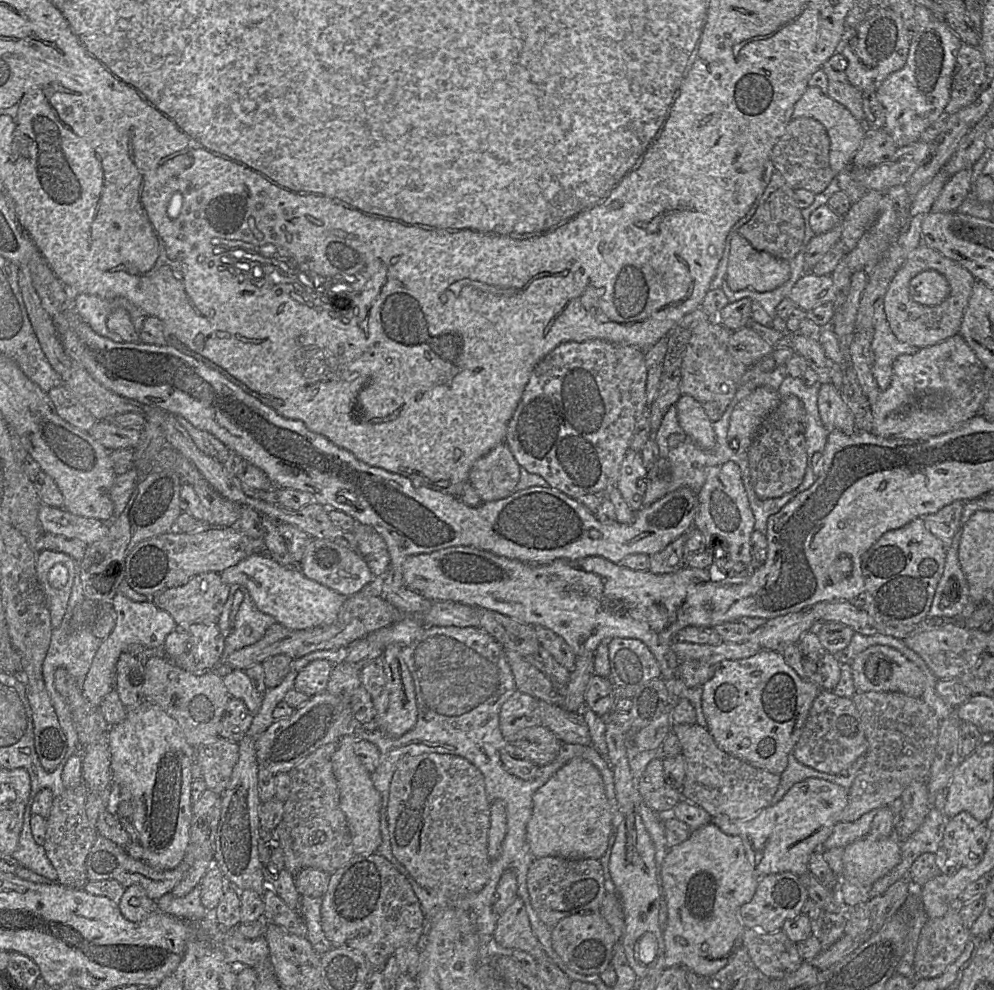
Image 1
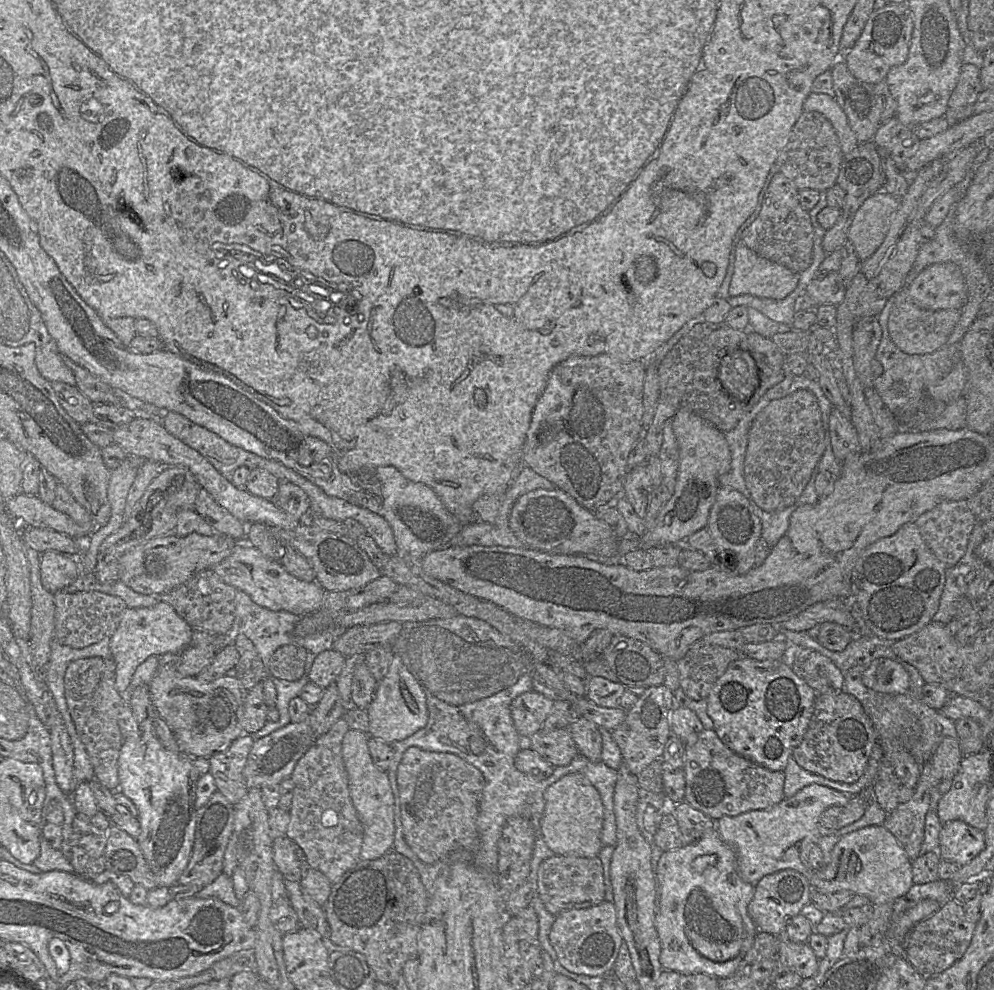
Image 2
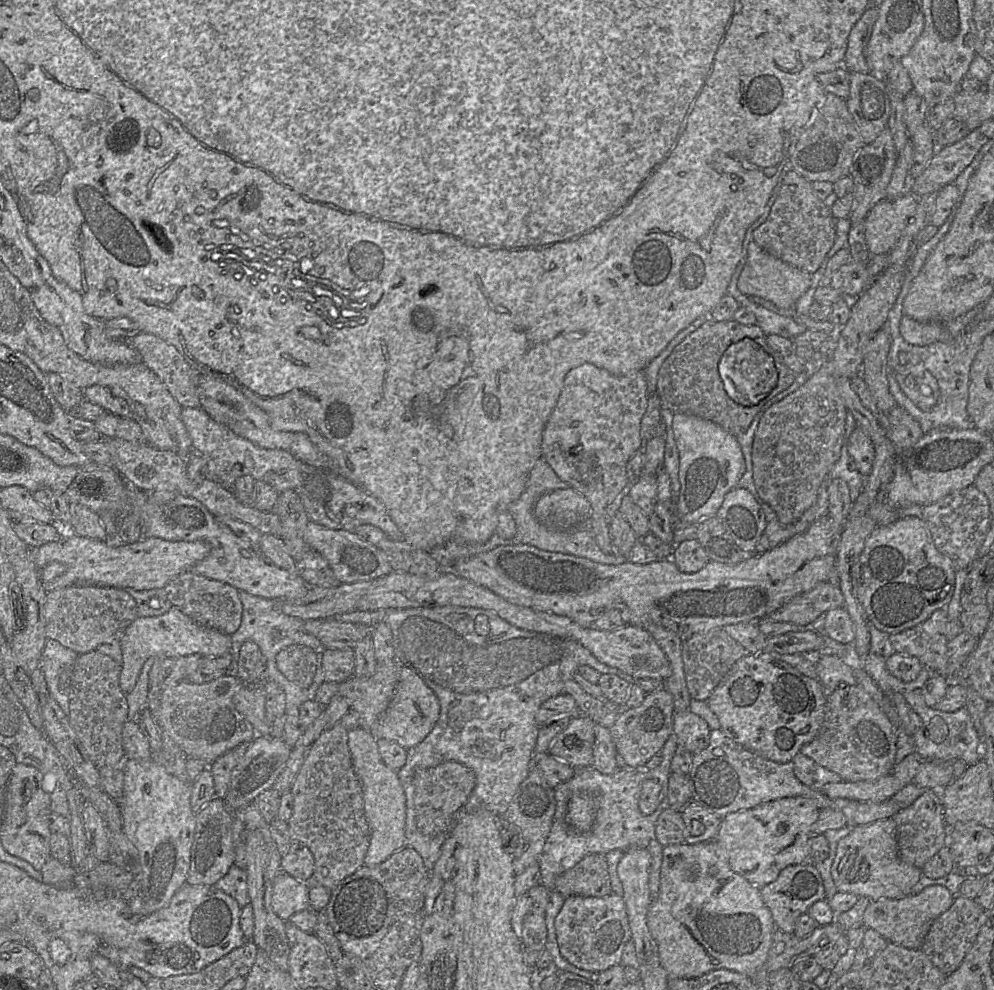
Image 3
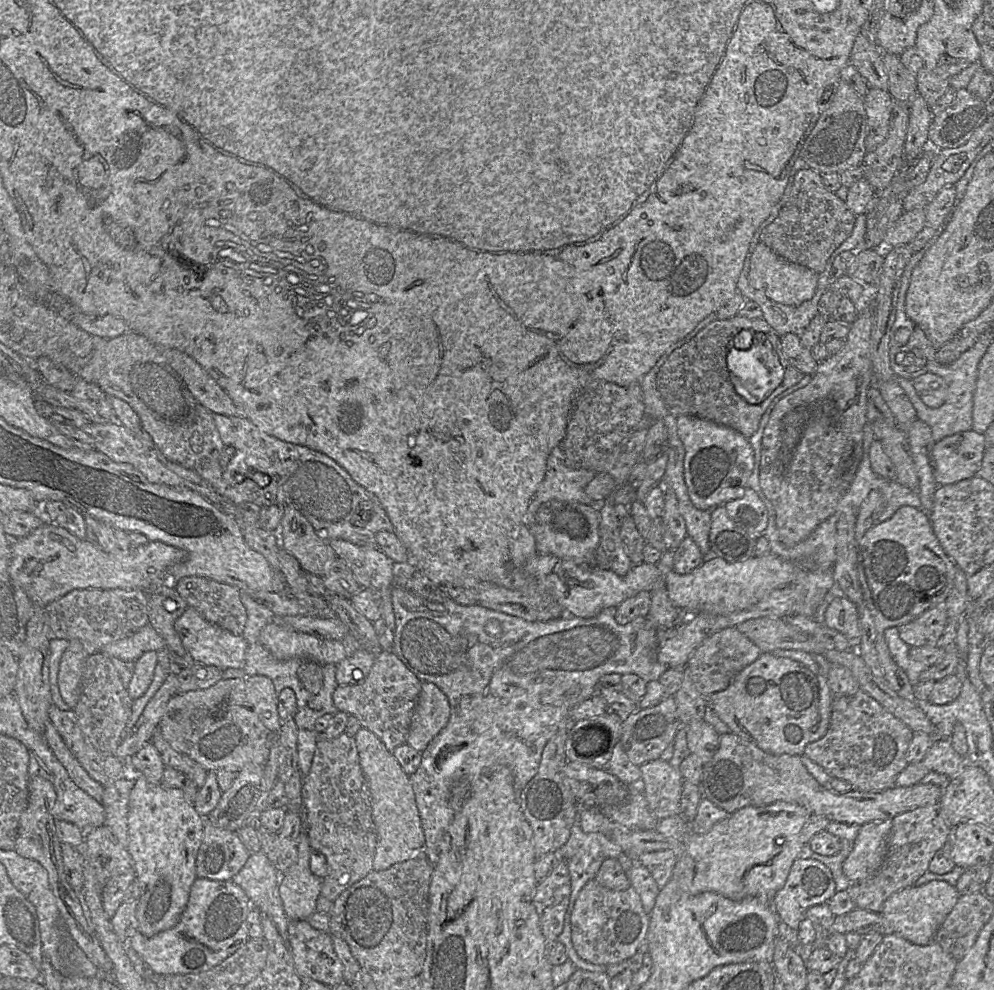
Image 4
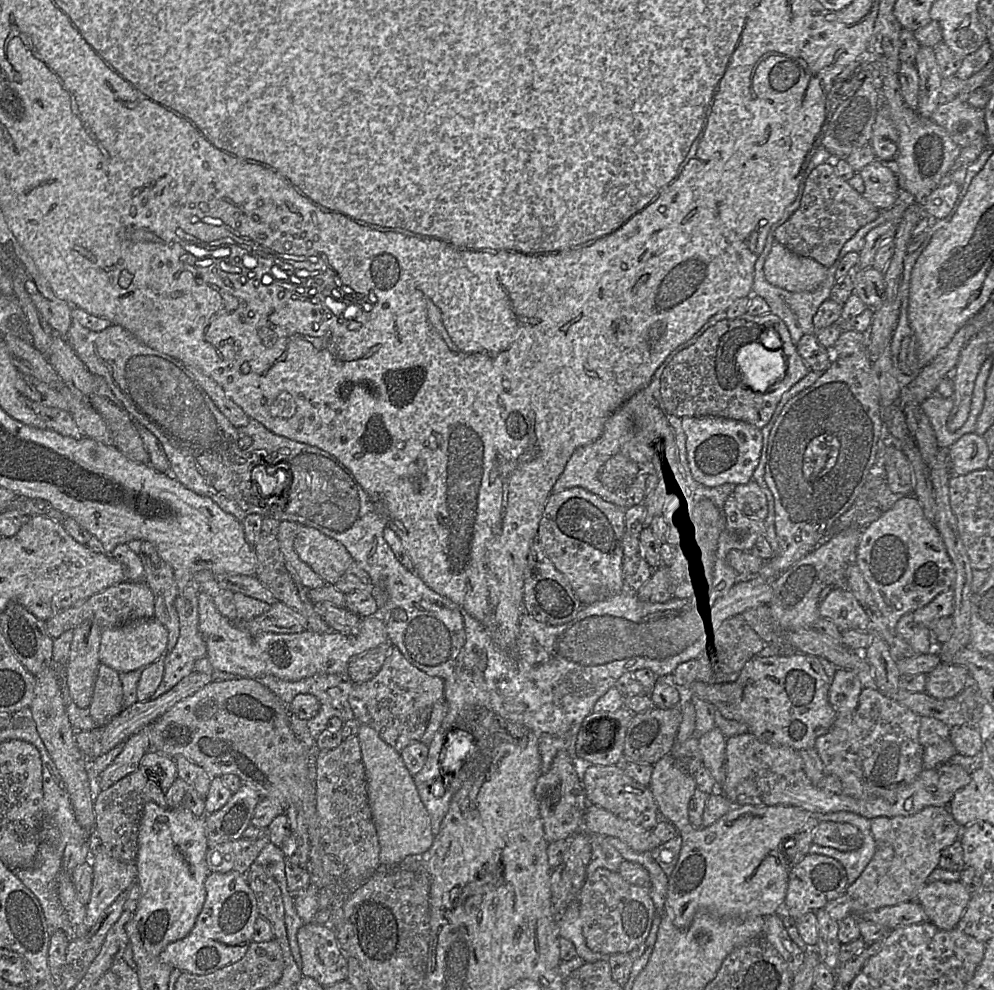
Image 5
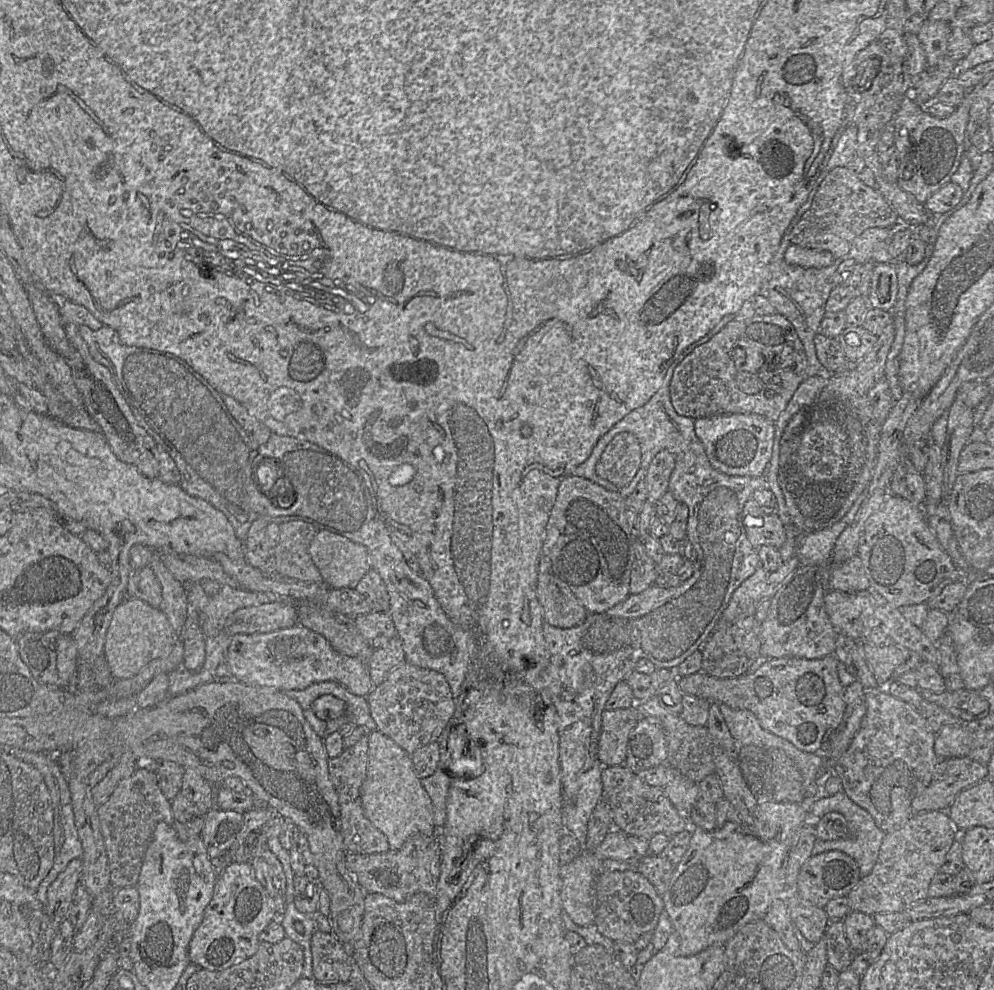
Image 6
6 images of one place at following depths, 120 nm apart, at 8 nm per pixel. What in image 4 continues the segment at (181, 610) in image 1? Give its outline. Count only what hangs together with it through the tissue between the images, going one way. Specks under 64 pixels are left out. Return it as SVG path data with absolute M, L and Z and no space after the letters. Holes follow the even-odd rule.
M201 576L183 577L173 586L187 605L208 622L235 635L243 633L247 613L238 588Z

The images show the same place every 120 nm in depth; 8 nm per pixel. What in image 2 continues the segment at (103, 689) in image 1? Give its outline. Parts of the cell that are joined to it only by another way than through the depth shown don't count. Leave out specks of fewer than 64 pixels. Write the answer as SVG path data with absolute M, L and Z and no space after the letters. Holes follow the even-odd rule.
M159 601L152 607L127 607L118 628L109 638L111 658L116 664L116 690L120 694L127 694L132 676L142 662L152 655L180 652L191 642L193 632L194 629L165 602Z

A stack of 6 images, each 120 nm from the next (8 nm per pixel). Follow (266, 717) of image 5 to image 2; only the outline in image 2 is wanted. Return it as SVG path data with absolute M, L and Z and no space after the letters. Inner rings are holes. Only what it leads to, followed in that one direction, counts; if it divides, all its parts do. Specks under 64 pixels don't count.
M157 672L148 685L152 704L172 731L180 752L191 758L209 758L212 754L224 750L244 732L238 718L238 709L243 705L246 691L236 677L221 677L202 683L195 677L175 677L169 673Z

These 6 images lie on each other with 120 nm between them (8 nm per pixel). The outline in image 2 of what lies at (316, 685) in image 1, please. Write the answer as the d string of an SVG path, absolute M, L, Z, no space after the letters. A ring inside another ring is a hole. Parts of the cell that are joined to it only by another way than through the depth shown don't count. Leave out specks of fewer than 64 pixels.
M335 650L319 653L308 672L309 682L326 689L335 683L345 664L346 657Z

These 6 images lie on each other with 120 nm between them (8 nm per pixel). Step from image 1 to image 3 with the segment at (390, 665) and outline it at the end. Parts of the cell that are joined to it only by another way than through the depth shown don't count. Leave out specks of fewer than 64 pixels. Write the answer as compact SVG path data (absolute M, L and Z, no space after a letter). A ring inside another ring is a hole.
M400 665L394 696L380 719L380 738L410 749L427 737L437 723L439 715L440 703L433 690L416 673Z

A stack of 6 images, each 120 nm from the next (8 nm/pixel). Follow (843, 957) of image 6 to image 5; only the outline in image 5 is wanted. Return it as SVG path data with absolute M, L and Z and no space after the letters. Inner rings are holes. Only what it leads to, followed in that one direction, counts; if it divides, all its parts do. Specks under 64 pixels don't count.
M825 909L815 912L818 922L818 939L815 946L809 946L819 953L820 963L829 969L836 969L841 966L838 955L841 942L838 939L839 923L832 919Z

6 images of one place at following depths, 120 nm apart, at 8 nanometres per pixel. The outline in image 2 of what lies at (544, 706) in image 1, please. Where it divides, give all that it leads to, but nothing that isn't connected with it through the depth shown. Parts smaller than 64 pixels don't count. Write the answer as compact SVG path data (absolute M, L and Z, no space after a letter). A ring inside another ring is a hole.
M577 717L567 729L580 754L593 762L602 760L602 735L593 721L585 717Z

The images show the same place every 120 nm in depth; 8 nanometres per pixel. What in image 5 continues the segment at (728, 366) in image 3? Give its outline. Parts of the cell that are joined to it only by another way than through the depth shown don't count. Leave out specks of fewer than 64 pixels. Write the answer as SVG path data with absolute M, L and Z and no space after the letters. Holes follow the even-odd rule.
M751 342L738 349L736 363L746 384L756 392L765 392L783 379L786 372L782 349L768 349L760 342Z

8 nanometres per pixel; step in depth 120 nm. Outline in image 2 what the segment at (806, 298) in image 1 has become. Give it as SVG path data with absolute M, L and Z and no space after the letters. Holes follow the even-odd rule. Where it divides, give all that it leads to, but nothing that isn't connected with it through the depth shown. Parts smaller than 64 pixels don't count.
M831 272L825 277L813 278L806 287L806 294L816 305L839 305L846 294L847 285L838 272Z

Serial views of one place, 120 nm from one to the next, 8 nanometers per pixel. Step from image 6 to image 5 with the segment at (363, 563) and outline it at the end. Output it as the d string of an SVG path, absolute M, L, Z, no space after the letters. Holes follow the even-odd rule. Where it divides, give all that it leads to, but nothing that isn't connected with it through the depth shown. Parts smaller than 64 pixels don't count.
M307 525L296 535L294 549L325 583L333 585L354 562L343 544Z

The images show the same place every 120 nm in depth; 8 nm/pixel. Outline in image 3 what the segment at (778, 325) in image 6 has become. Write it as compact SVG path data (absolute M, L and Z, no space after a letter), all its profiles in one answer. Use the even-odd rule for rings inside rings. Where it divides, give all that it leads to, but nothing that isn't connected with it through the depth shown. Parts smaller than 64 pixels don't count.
M708 319L686 336L662 363L657 377L656 394L662 409L670 410L673 413L691 414L711 421L737 437L749 428L754 416L765 405L766 399L772 399L789 387L793 383L795 375L781 361L780 355L767 345L764 332L758 325L744 325L733 319L728 321ZM744 338L752 339L773 357L778 371L776 386L765 399L752 406L742 406L727 395L717 368L719 359L728 346Z

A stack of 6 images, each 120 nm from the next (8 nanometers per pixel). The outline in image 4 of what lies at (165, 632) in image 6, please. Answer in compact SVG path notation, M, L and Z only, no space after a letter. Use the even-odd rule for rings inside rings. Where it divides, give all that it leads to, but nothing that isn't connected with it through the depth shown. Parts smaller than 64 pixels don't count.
M146 624L128 637L105 645L101 652L109 658L135 662L143 653L161 650L165 645L160 634L150 624Z

